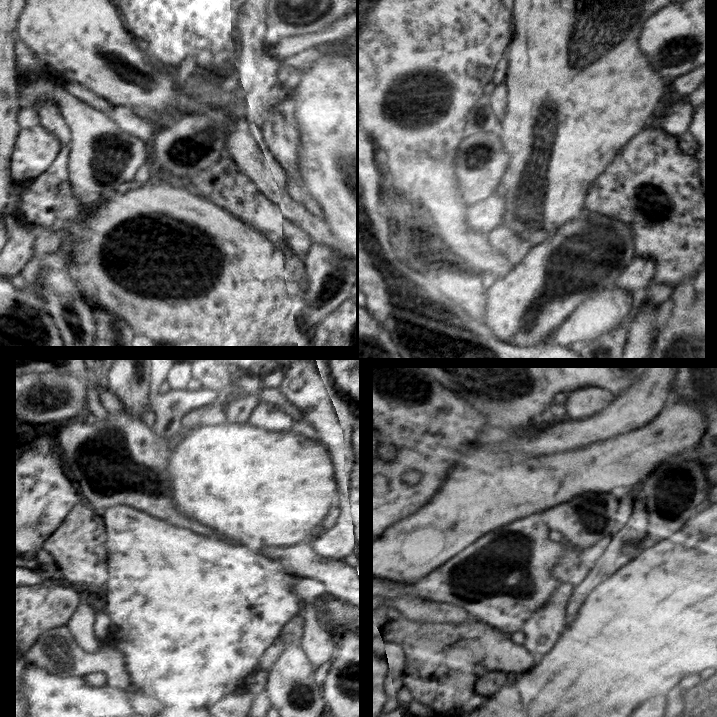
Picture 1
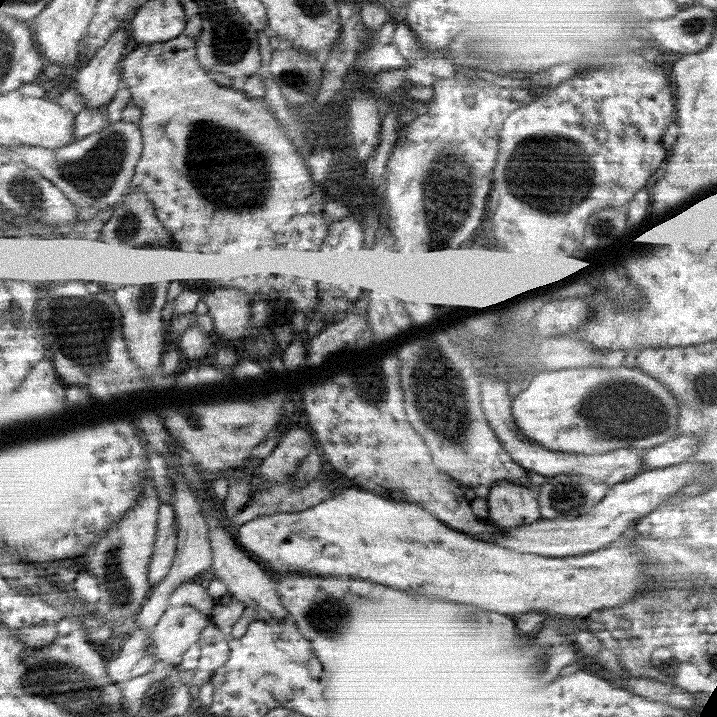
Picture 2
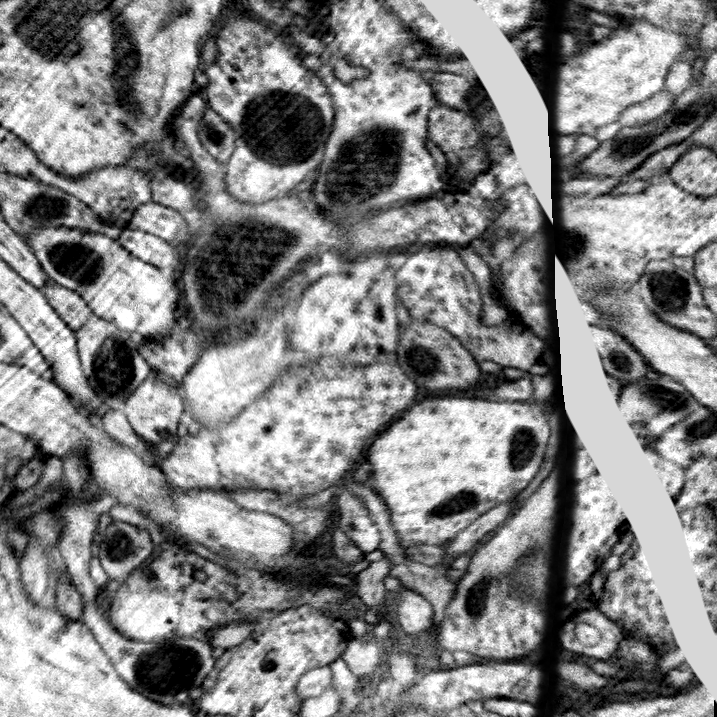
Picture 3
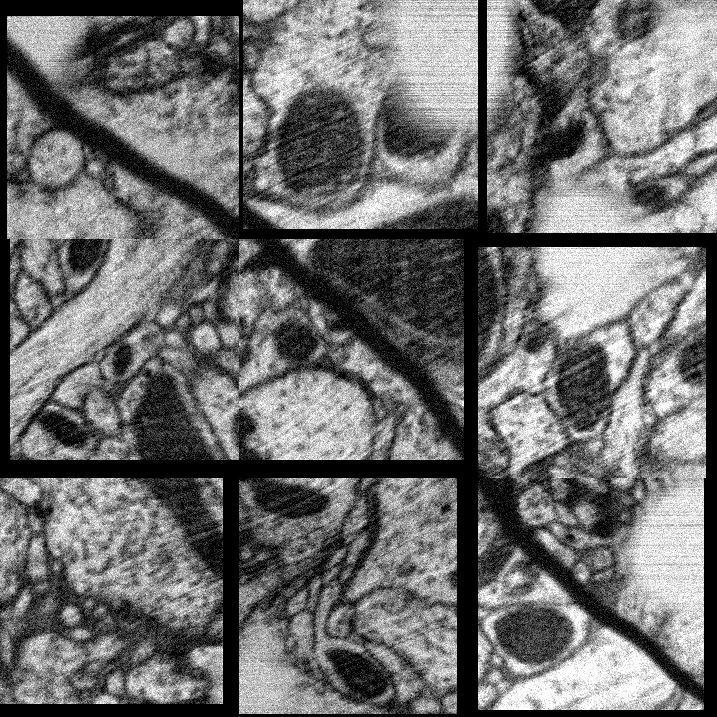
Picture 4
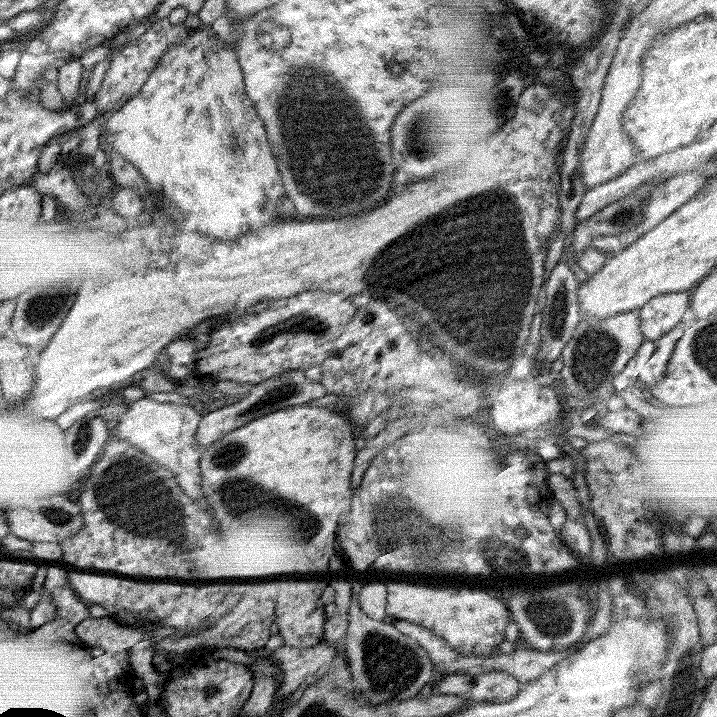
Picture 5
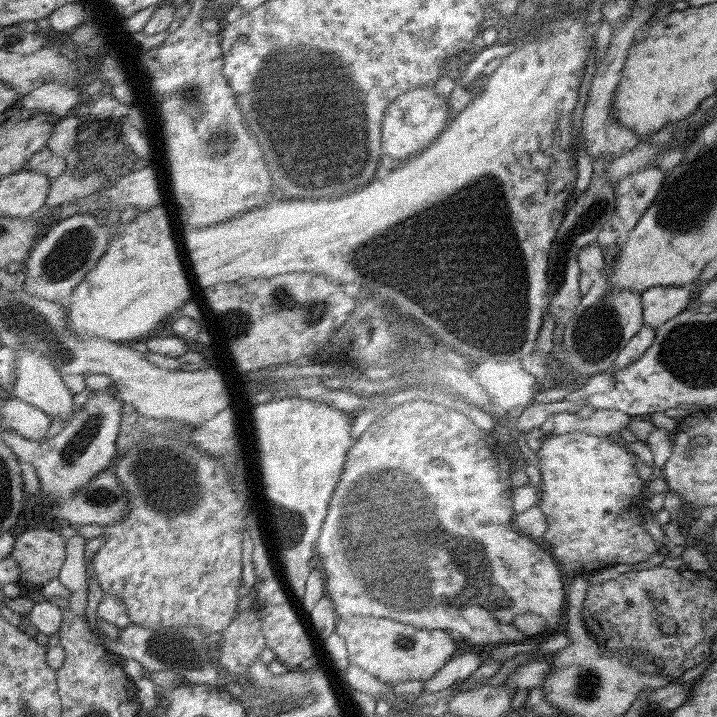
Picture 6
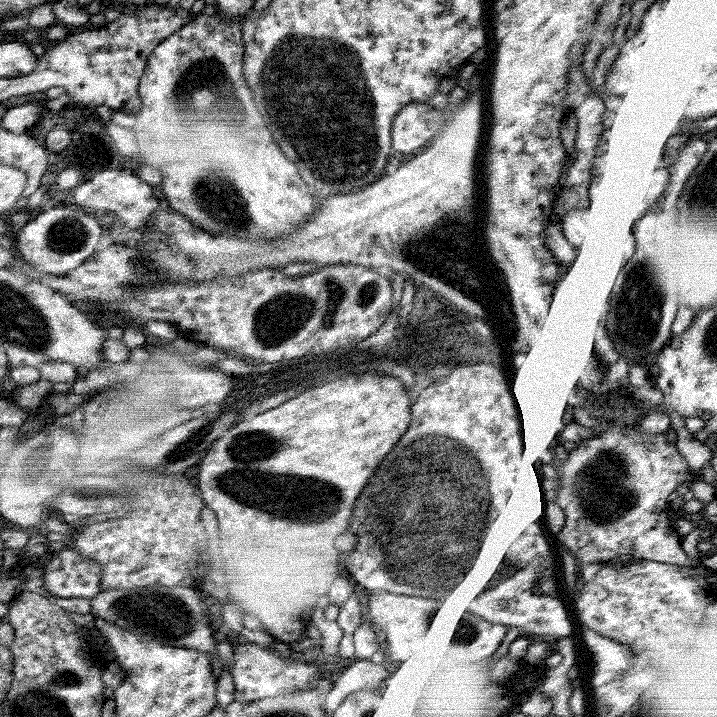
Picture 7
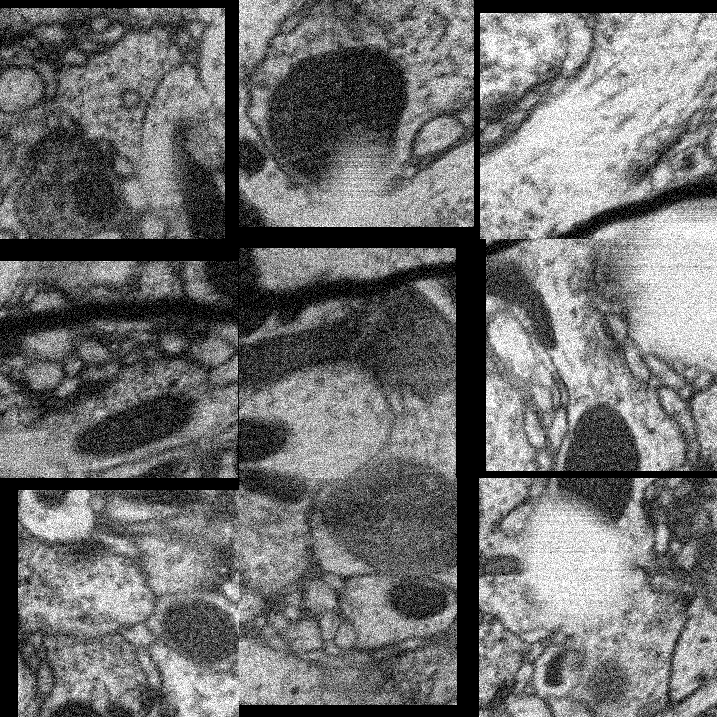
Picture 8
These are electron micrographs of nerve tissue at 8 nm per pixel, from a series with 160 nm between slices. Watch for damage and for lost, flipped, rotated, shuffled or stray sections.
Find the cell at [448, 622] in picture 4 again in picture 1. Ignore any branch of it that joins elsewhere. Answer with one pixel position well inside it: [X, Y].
[443, 664]

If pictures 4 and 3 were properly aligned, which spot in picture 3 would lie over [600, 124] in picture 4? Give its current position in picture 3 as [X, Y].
[97, 133]

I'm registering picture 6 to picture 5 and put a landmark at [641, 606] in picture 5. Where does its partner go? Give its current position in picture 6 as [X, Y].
[611, 642]

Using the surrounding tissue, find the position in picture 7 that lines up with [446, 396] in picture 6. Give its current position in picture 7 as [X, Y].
[491, 370]

